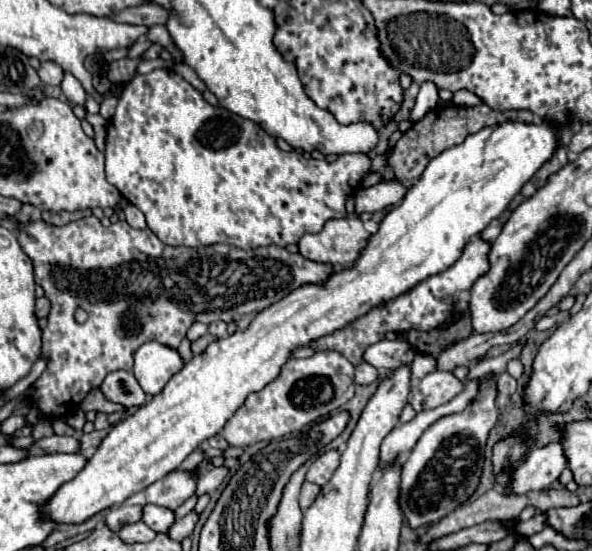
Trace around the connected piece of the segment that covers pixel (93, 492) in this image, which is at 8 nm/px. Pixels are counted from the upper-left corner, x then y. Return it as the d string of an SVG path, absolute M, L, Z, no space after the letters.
M506 121L502 125L484 127L478 133L466 137L460 145L442 151L428 163L420 179L408 189L402 205L394 207L382 219L378 233L370 237L366 249L360 253L358 263L354 267L332 273L322 287L302 285L294 289L282 301L260 311L246 331L236 331L226 339L210 343L202 355L196 355L192 361L184 365L180 373L172 375L162 393L154 395L154 399L148 405L138 407L134 415L122 419L112 427L112 431L102 439L96 453L88 459L84 469L72 481L62 485L58 493L54 493L50 501L46 501L46 505L42 505L40 511L44 513L44 517L54 523L84 523L92 515L110 509L118 503L124 503L132 495L144 491L154 481L166 477L170 471L180 467L180 463L194 449L198 449L202 441L216 435L224 427L224 423L238 411L238 407L246 401L250 393L260 391L264 385L274 381L280 375L280 367L286 363L286 359L296 347L308 345L314 339L320 339L346 327L348 323L366 315L372 307L386 303L406 293L420 281L452 267L458 261L468 239L482 233L490 221L498 219L512 201L512 197L520 193L524 183L530 181L532 175L546 161L550 161L550 157L560 145L560 137L566 127L570 127L570 123Z

